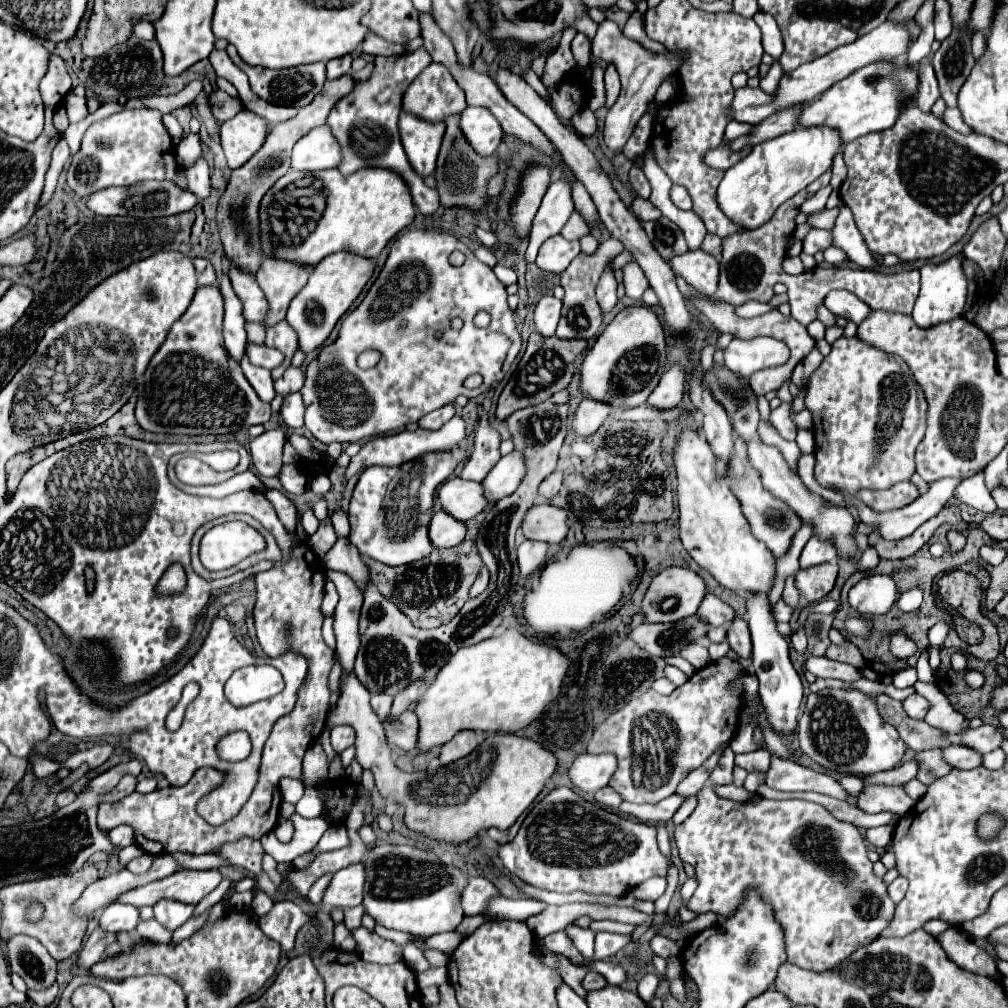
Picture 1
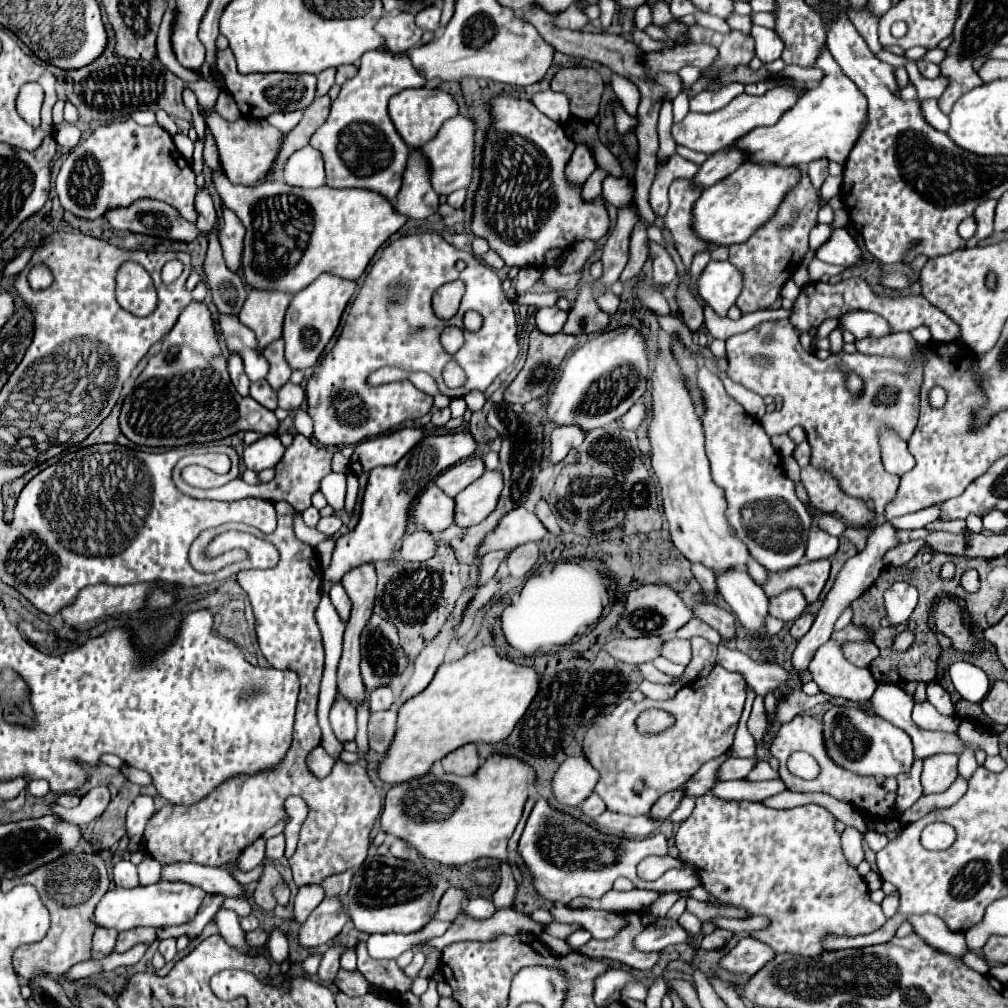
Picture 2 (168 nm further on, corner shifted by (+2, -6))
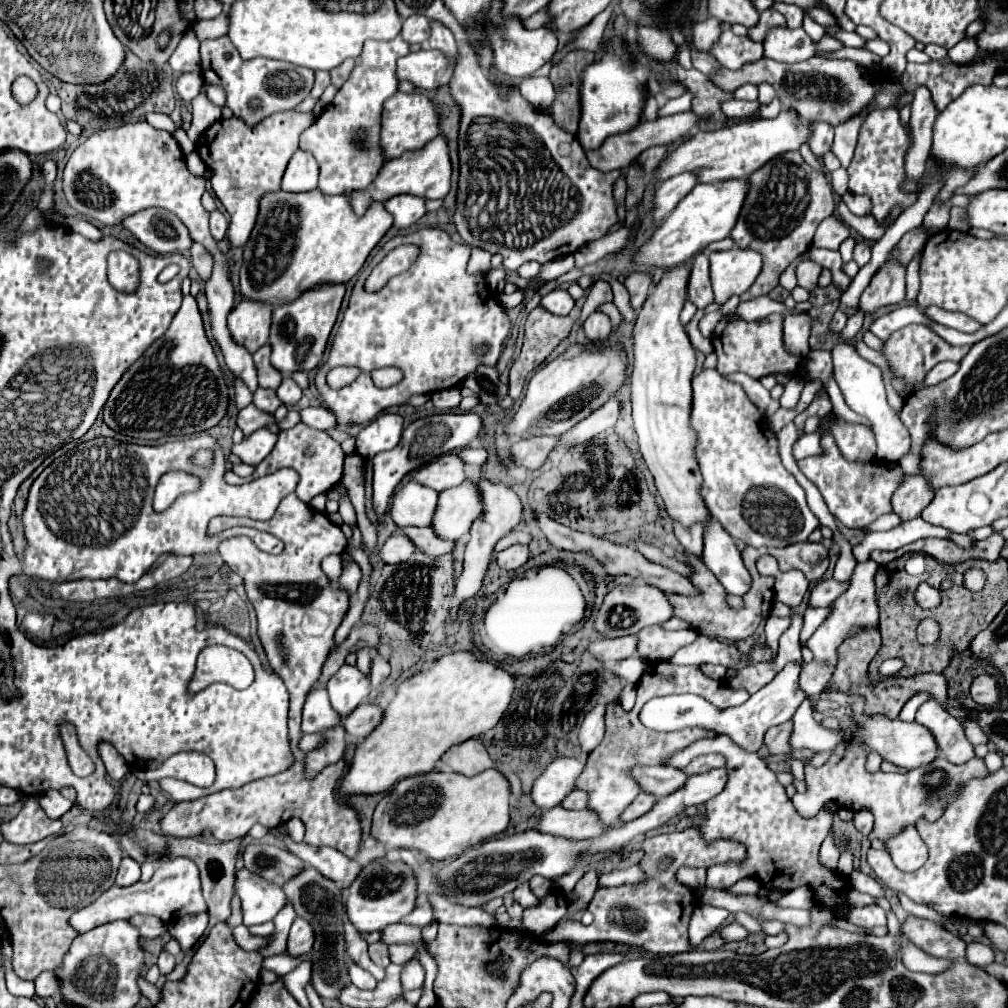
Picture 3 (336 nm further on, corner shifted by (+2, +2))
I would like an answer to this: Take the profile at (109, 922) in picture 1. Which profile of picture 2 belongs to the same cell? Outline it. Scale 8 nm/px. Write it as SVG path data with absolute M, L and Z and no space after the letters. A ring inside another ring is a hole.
M96 928L94 932L94 944L92 944L92 958L104 958L112 952L114 944L116 944L116 930L110 928Z

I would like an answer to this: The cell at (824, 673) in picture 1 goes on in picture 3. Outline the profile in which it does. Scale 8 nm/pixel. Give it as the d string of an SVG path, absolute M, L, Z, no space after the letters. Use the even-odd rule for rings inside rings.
M698 636L692 644L684 646L670 658L670 662L674 664L702 666L706 662L706 664L722 664L726 668L734 666L738 660L740 660L740 652L736 650L736 646L706 636Z

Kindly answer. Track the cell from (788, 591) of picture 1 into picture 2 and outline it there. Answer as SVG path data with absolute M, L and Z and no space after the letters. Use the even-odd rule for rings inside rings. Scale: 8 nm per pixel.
M704 366L698 372L698 386L702 388L702 394L704 394L702 424L706 430L706 454L710 460L712 478L726 494L726 500L728 500L726 514L730 518L730 524L734 526L738 538L748 546L752 558L758 560L768 572L782 572L782 570L790 570L798 566L804 558L808 530L810 530L812 520L810 520L806 506L796 496L794 482L786 478L784 474L780 454L772 448L770 436L764 432L762 424L750 414L746 414L744 408L726 394L718 376L714 376Z

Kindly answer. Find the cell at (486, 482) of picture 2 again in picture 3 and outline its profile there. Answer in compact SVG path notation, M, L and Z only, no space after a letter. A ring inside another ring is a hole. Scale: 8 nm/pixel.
M464 480L460 486L440 492L430 526L442 540L460 540L468 534L478 514L482 514L478 490L472 480Z

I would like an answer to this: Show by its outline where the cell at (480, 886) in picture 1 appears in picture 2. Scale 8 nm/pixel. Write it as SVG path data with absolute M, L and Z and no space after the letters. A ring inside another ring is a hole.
M456 886L448 888L446 894L442 896L436 920L456 920L462 914L462 910L464 910L464 902L466 900L470 900L466 890L456 888Z

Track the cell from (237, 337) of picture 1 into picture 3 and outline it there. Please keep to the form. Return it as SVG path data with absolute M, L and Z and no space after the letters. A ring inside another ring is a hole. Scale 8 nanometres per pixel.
M234 380L234 392L236 392L234 402L236 402L236 408L238 410L242 410L244 406L248 406L252 402L250 390L246 390L246 386L242 386L242 382L238 382L238 380Z

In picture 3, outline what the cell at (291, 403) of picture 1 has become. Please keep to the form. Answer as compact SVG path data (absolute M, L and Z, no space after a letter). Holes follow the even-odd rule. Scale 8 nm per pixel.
M316 406L316 408L304 408L300 410L302 414L302 422L316 428L316 430L330 430L330 428L336 428L336 418L330 410L322 408L322 406Z

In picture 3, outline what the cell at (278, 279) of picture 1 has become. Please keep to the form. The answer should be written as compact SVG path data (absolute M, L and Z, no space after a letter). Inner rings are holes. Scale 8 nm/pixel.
M242 300L228 314L228 332L232 340L244 346L248 352L256 352L266 344L270 332L270 314L274 306L258 306L256 302Z

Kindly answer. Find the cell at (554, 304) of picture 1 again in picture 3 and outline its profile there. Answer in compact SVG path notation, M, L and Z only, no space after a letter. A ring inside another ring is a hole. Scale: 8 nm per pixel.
M556 288L556 290L548 292L548 294L542 298L540 304L542 304L546 310L550 310L552 314L558 314L558 316L566 316L566 314L574 308L572 296L570 296L566 290L562 290L562 288Z

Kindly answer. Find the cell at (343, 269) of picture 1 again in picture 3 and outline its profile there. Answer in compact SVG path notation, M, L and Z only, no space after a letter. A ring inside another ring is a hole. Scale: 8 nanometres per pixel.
M344 284L318 286L318 290L310 290L310 294L302 294L298 302L290 302L288 306L274 308L268 342L272 344L270 364L278 372L282 374L292 374L298 370L310 372L322 362L328 336L336 322L342 298L344 298Z

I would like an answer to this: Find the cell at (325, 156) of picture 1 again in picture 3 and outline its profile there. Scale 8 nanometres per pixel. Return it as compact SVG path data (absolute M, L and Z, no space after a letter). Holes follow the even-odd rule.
M298 150L292 160L288 162L288 168L282 178L282 190L284 192L310 192L318 184L318 164L314 162L314 156L306 154L304 150Z

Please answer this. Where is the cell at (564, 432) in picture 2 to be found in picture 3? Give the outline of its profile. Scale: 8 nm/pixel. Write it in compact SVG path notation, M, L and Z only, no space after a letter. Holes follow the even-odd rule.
M532 438L532 440L516 440L510 446L510 462L516 466L524 466L528 470L536 470L544 464L550 450L556 446L558 438Z

